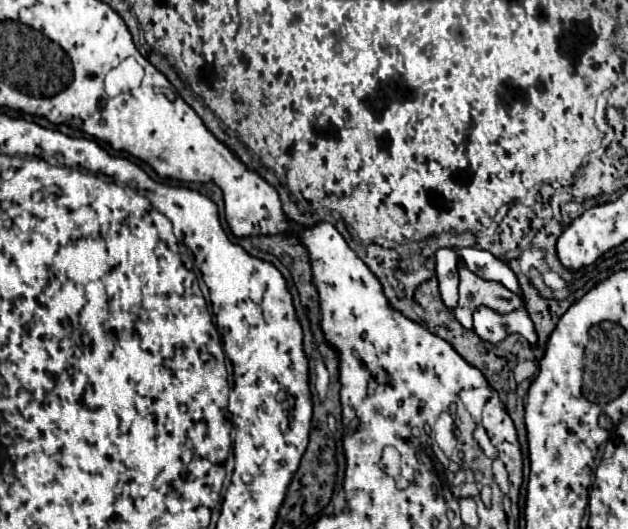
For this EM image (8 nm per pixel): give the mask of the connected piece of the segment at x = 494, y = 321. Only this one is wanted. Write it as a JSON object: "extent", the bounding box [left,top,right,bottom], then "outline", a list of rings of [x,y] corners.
{"extent":[474,306,538,348],"outline":[[[480,306],[474,310],[474,332],[484,342],[490,342],[490,344],[498,344],[514,332],[522,334],[532,348],[536,348],[538,344],[534,324],[524,308],[518,308],[510,314],[500,314],[488,306]]]}

